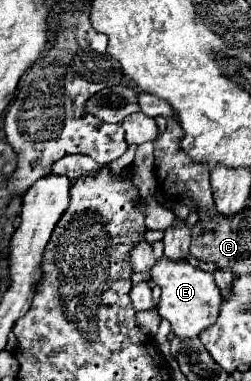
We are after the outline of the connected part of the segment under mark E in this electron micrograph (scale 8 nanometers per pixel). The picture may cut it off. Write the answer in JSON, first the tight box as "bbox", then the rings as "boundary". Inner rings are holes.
{"bbox":[151,258,223,338],"boundary":[[[169,258],[157,260],[151,278],[161,288],[161,300],[159,300],[159,314],[161,318],[171,322],[171,332],[177,338],[197,338],[203,328],[209,328],[219,318],[219,308],[223,304],[221,290],[217,288],[213,274],[201,270],[199,266],[191,266],[187,260],[183,262],[171,262]]]}

